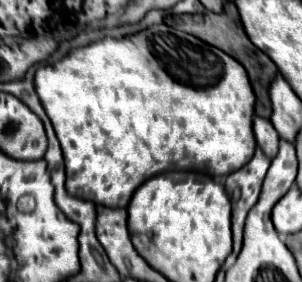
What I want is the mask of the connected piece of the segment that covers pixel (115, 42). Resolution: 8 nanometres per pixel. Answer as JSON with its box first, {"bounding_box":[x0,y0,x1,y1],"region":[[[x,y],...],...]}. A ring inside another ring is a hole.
{"bounding_box":[34,24,256,208],"region":[[[154,24],[142,32],[124,36],[124,38],[102,38],[98,42],[92,42],[84,48],[74,48],[68,56],[64,56],[60,62],[50,64],[46,68],[38,68],[36,76],[34,76],[34,88],[36,94],[54,126],[54,132],[60,140],[62,152],[64,152],[64,164],[66,164],[66,188],[72,196],[82,198],[82,200],[90,200],[102,206],[110,206],[110,208],[126,208],[134,190],[146,182],[148,178],[166,172],[166,170],[210,170],[214,176],[228,176],[230,172],[242,168],[254,154],[256,148],[256,140],[252,134],[252,118],[254,118],[254,92],[248,80],[248,74],[244,70],[244,66],[234,60],[232,56],[228,56],[226,52],[222,52],[220,48],[214,46],[206,46],[202,40],[170,28],[166,24]]]}

